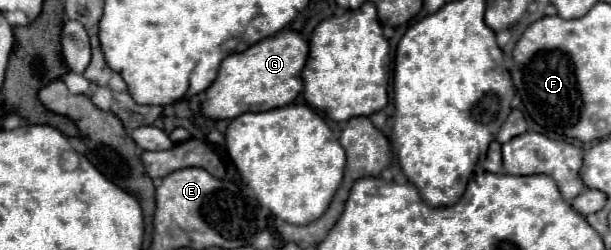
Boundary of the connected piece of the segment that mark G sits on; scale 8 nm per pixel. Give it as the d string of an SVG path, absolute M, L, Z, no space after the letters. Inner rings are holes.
M293 30L277 32L275 36L263 38L243 52L231 54L221 62L219 76L207 88L201 112L211 120L231 120L245 112L265 112L279 106L293 104L303 90L301 70L309 54L309 42L303 34Z

